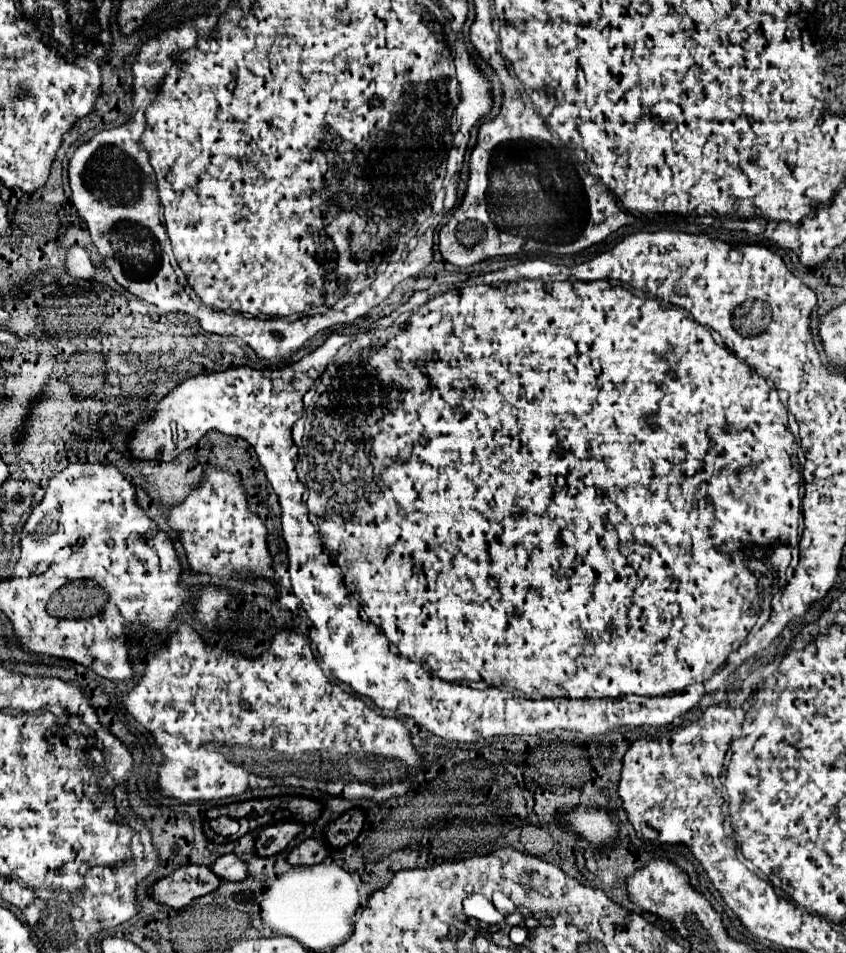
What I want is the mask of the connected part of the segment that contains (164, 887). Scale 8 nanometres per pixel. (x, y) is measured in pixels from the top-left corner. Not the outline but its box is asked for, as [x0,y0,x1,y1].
[148,866,220,910]

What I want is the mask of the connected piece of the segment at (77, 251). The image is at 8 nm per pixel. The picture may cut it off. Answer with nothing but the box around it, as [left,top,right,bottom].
[64,246,96,282]

